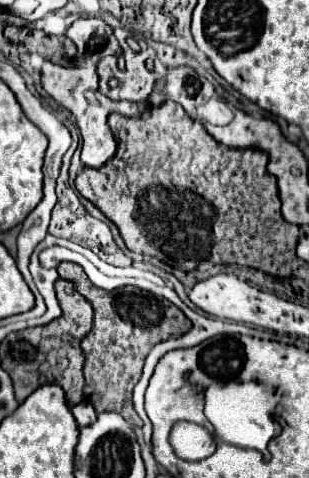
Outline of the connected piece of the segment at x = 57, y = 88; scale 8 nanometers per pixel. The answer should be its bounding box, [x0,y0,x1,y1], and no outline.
[42,39,116,167]

